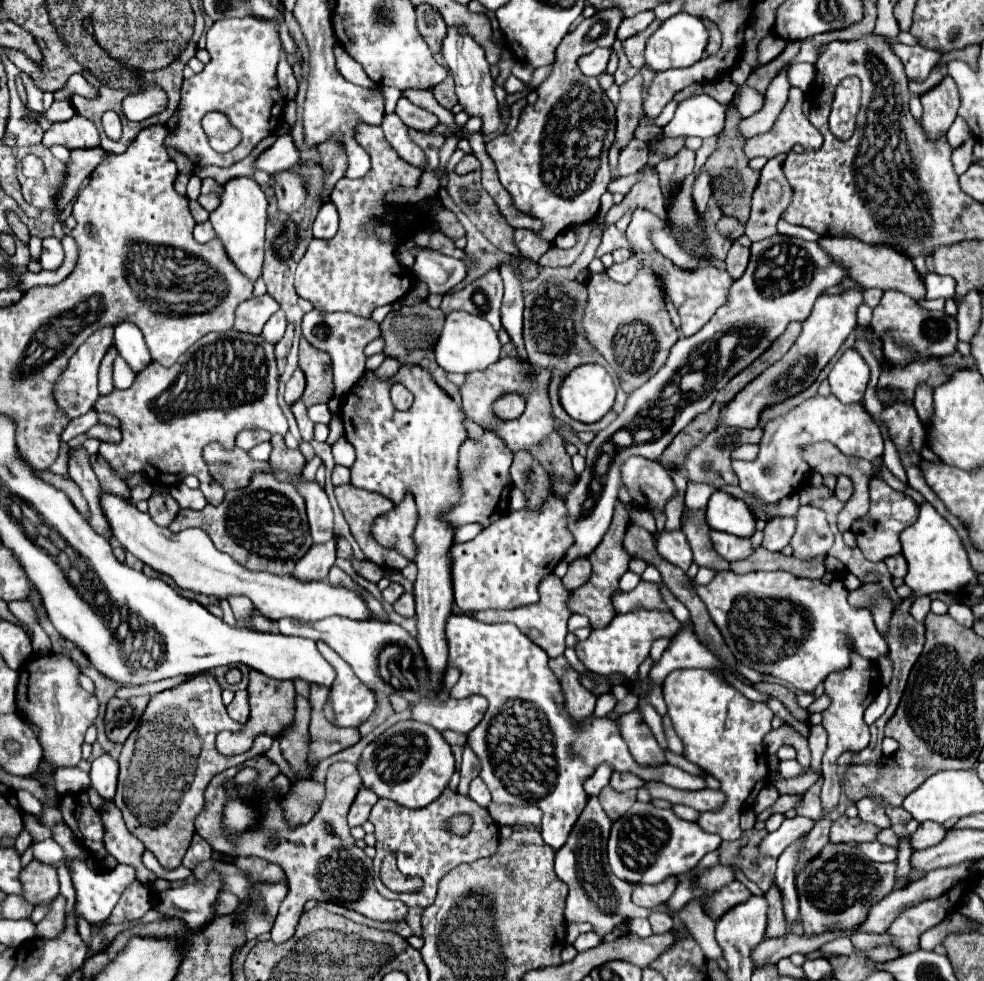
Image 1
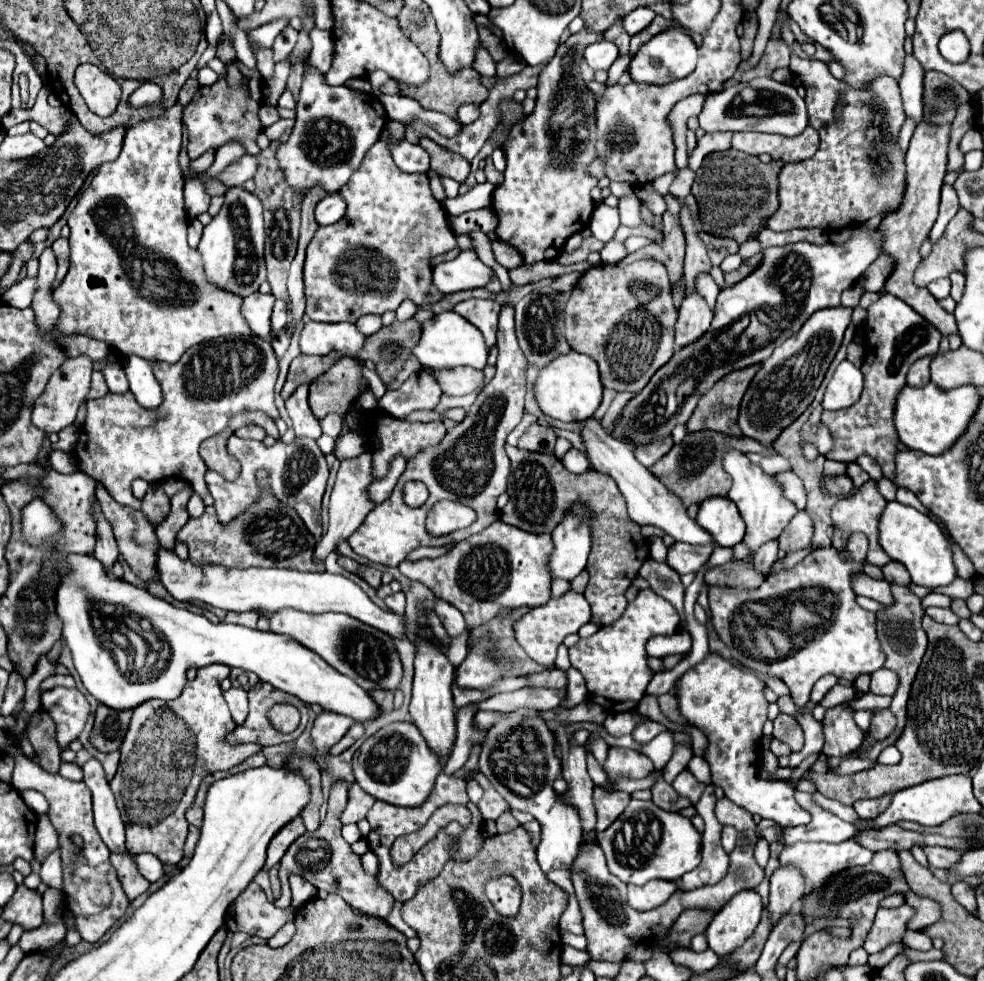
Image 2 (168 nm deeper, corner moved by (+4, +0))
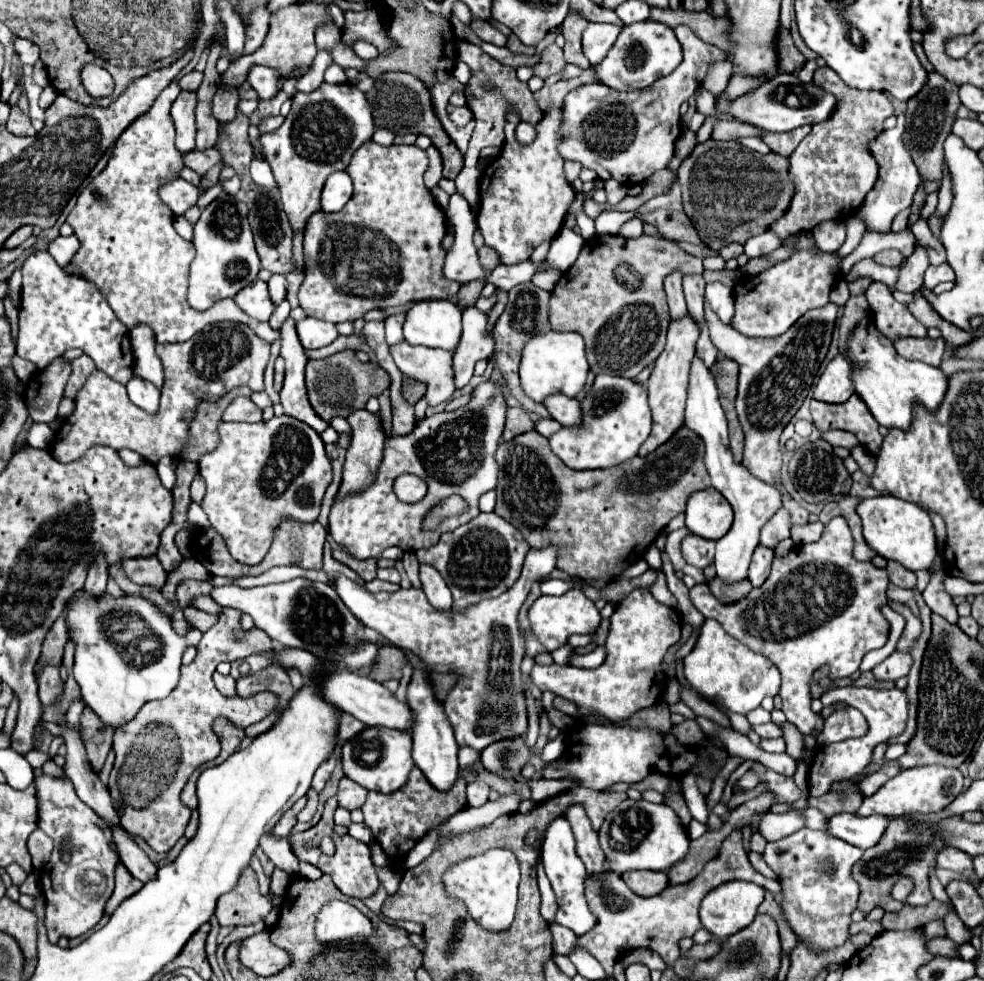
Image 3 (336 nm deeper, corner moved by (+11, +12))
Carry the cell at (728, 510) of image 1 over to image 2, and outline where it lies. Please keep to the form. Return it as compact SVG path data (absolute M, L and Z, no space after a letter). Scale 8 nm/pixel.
M707 498L701 502L699 524L715 536L715 542L719 546L735 546L745 536L745 522L739 516L739 510L729 498Z

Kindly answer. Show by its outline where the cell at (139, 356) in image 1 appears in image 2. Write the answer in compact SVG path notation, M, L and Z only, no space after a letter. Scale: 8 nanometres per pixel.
M125 356L123 358L123 368L131 386L131 392L135 394L137 402L143 408L157 408L161 404L161 388L153 376L151 362L141 358L141 356Z

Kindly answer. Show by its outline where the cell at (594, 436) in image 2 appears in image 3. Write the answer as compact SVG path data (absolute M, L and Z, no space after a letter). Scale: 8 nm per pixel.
M562 392L546 396L542 402L550 416L558 420L562 426L576 426L580 424L580 402L576 398L568 398Z

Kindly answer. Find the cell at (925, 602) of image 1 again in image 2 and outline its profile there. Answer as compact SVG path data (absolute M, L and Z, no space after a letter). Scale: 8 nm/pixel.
M927 594L925 598L921 598L921 606L923 608L929 608L929 606L947 608L949 604L951 604L951 598L949 596L943 596L943 594Z

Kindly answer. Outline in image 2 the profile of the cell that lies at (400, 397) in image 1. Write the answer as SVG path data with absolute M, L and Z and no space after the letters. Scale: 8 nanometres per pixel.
M417 372L409 376L401 388L387 390L379 400L379 408L395 418L405 418L413 410L433 410L439 402L441 388L429 372Z

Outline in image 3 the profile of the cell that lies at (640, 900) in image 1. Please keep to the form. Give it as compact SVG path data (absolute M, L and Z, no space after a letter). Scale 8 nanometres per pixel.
M652 870L624 872L622 880L638 896L656 896L656 894L660 894L668 886L666 872L652 872Z

